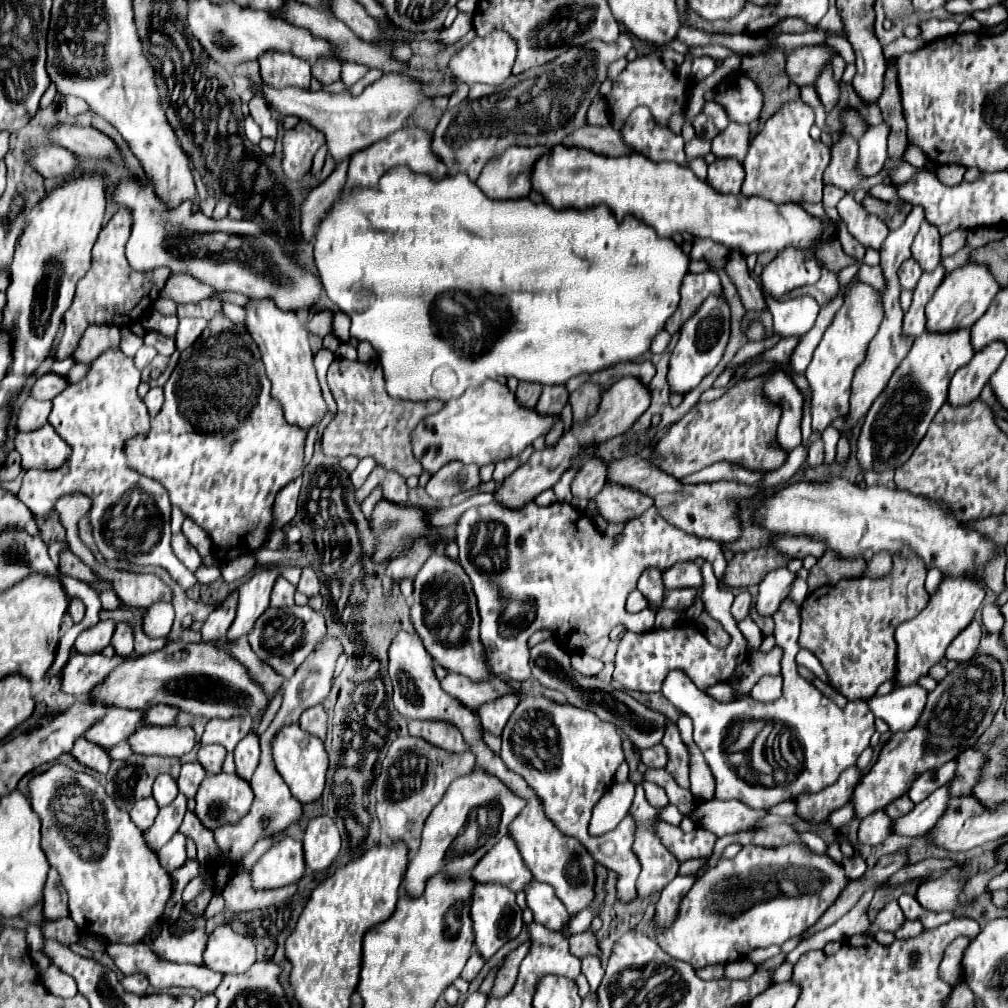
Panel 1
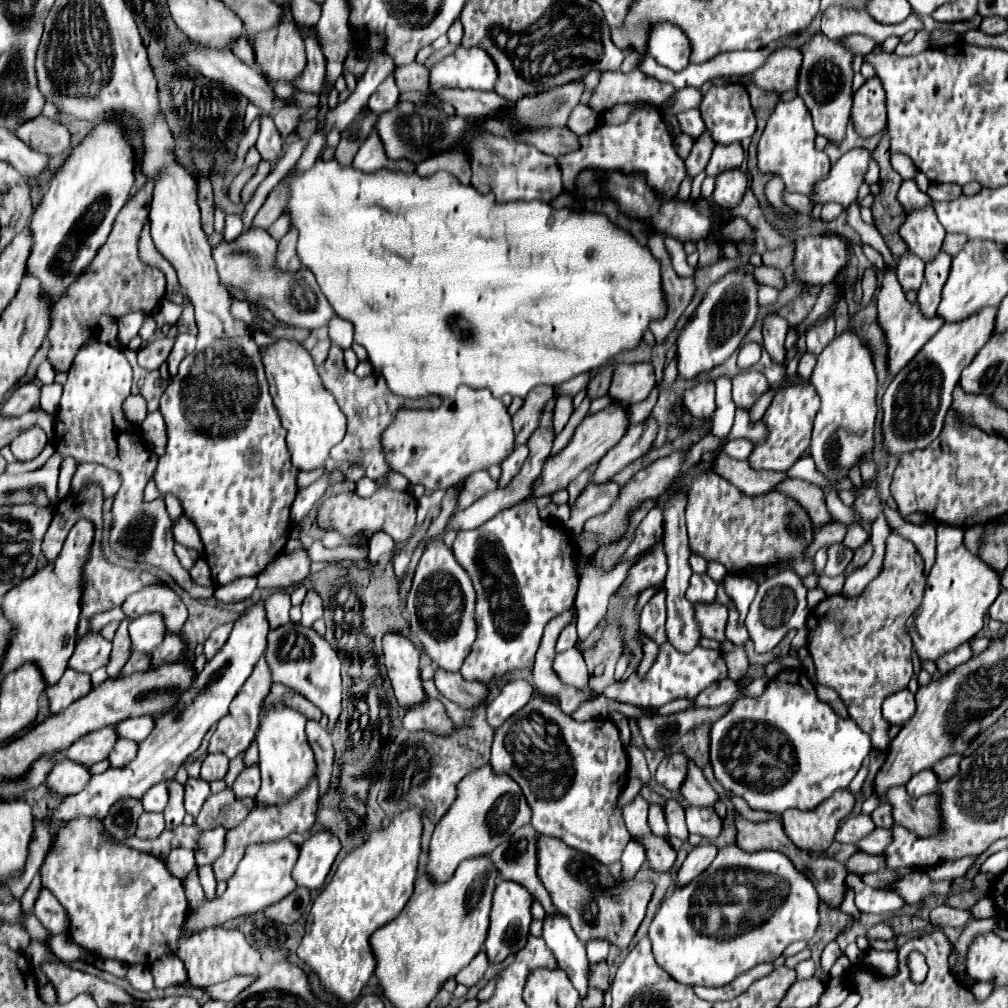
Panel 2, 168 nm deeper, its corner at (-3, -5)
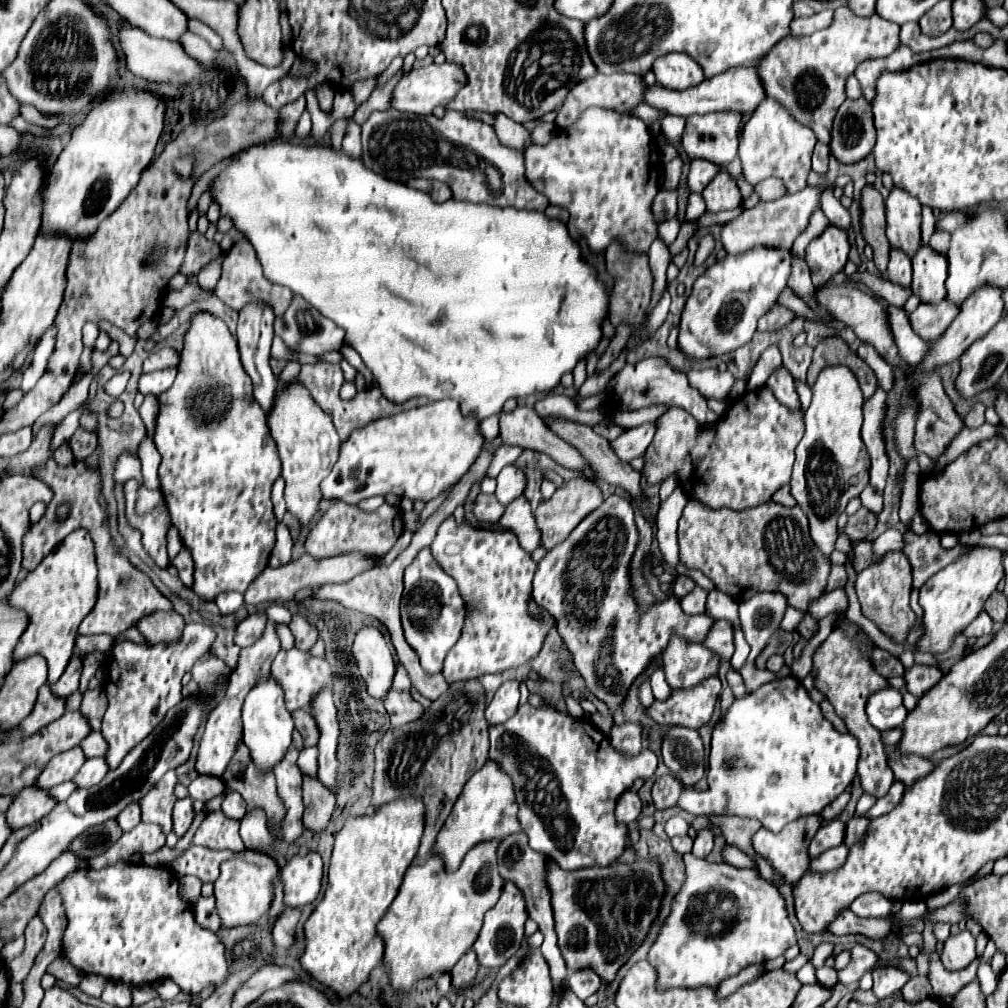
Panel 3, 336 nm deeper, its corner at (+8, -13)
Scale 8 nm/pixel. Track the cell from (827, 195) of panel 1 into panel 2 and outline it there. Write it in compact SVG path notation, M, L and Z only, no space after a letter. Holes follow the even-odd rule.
M828 203L828 205L822 207L822 215L820 215L820 219L822 219L824 223L826 223L826 221L832 221L832 219L836 219L842 211L844 211L842 205L838 205L838 203Z

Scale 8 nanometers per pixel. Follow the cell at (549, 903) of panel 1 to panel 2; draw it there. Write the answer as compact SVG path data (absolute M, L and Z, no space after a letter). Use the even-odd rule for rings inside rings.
M558 913L544 919L544 941L554 953L558 967L568 973L574 989L580 993L580 999L584 999L588 993L590 961L586 957L584 943L576 937L564 915Z

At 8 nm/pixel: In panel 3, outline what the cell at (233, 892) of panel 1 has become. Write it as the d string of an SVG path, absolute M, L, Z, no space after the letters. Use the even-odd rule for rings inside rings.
M285 907L283 913L277 917L277 923L273 923L271 935L273 941L279 949L287 949L293 943L293 935L295 935L295 925L299 923L301 911L295 907Z

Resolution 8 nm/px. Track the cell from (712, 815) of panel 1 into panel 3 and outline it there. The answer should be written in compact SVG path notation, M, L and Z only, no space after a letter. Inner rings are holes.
M671 817L667 823L665 823L665 833L669 837L677 837L677 835L687 835L689 833L689 823L683 819L683 817Z

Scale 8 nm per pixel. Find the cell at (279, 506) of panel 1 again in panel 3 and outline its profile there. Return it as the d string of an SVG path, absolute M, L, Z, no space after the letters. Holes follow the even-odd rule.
M457 399L431 401L425 407L373 421L373 425L359 429L341 445L339 461L321 483L321 493L325 499L341 499L351 505L373 495L399 495L399 491L413 501L431 501L445 495L481 453L485 437L479 425L481 421L473 413L461 413Z

